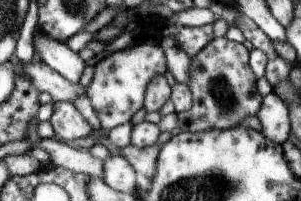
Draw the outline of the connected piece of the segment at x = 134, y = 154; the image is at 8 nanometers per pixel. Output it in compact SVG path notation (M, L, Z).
M163 131L156 145L140 149L131 144L124 149L119 148L120 154L129 160L139 176L147 176L152 184L152 180L157 172L157 163L162 146L166 145L173 137L173 132Z

